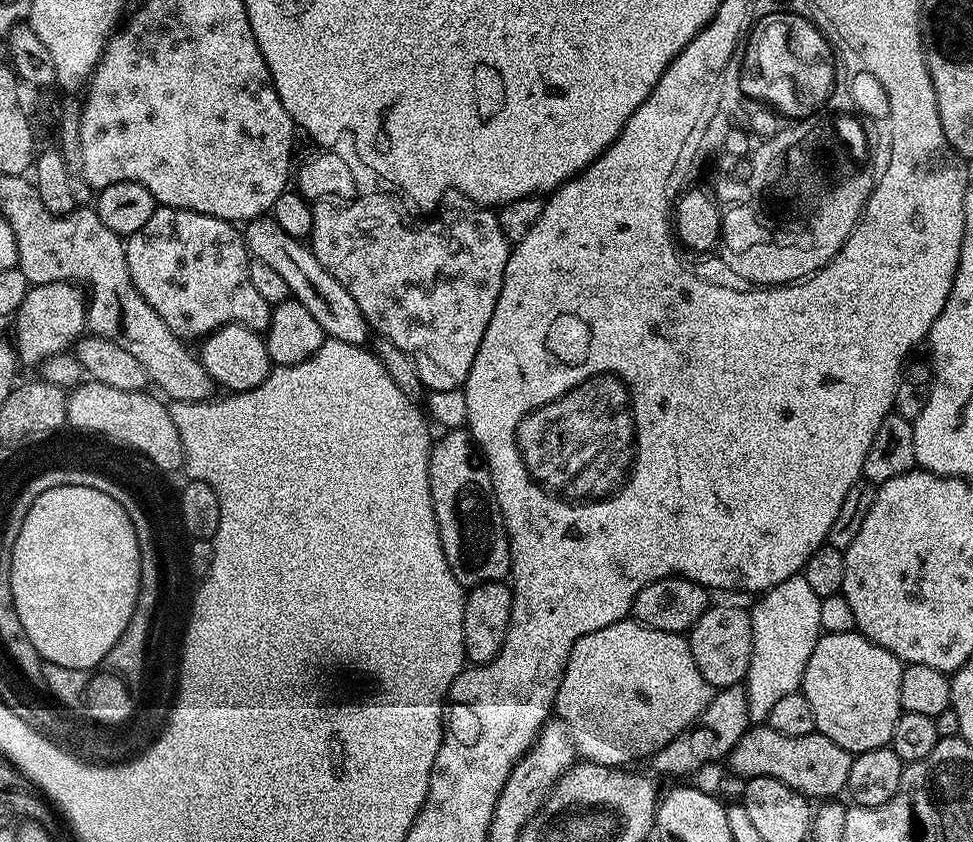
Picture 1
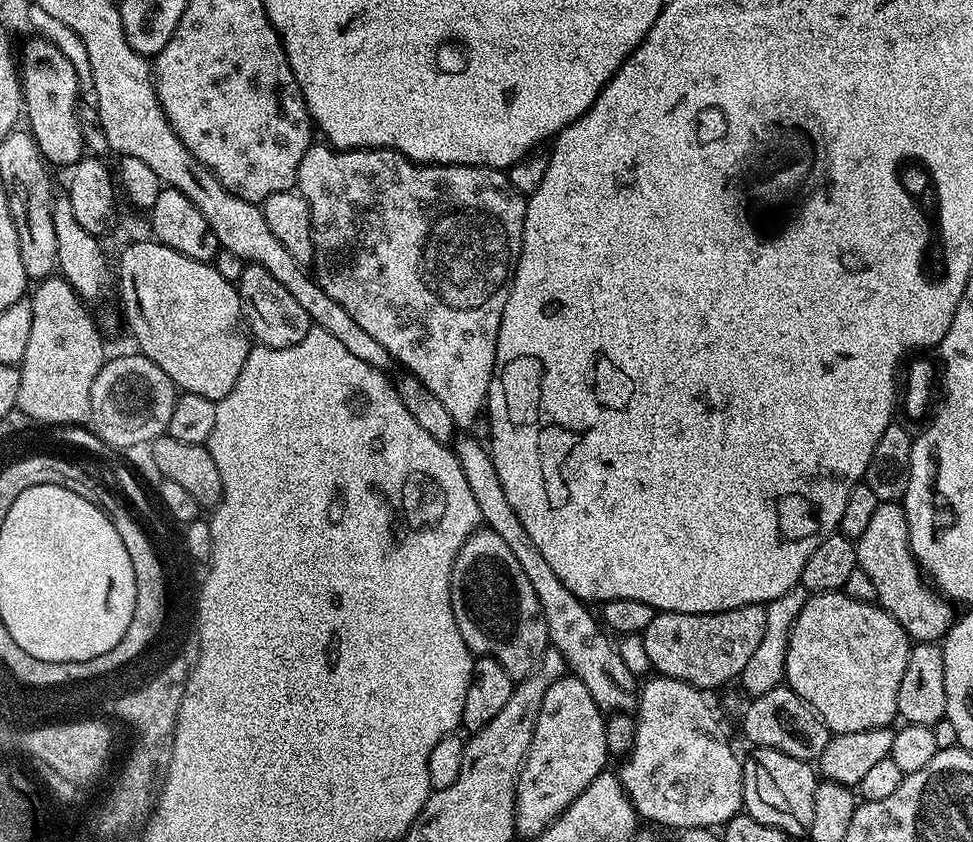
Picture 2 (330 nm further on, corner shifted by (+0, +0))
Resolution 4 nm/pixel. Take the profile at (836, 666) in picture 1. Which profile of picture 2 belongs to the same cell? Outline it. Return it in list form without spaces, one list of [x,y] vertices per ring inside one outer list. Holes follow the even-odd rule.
[[[842,590],[817,592],[809,595],[789,634],[784,679],[787,687],[794,689],[824,719],[829,733],[854,734],[858,730],[887,728],[898,716],[898,686],[902,686],[909,647],[908,633],[879,604],[858,602]]]

